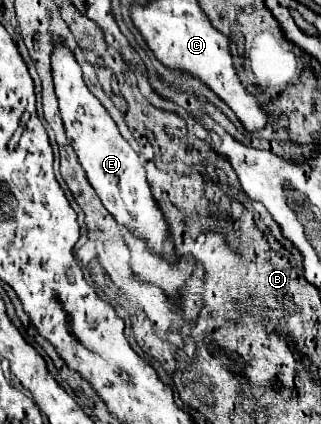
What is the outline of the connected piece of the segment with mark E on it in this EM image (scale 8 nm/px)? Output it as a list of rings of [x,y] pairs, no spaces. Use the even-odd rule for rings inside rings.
[[[61,38],[53,40],[53,54],[51,54],[51,68],[55,80],[55,94],[59,100],[59,112],[63,118],[65,134],[69,144],[73,146],[81,168],[87,174],[89,184],[101,198],[107,212],[123,226],[133,230],[139,238],[147,240],[147,246],[155,254],[163,254],[169,260],[175,260],[173,242],[169,238],[167,224],[163,214],[157,210],[157,204],[151,196],[151,188],[145,180],[143,164],[137,152],[129,146],[129,142],[121,136],[117,124],[107,114],[103,104],[89,92],[79,62],[75,60],[73,52],[65,46]]]

